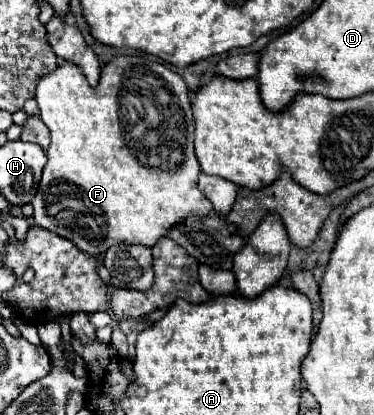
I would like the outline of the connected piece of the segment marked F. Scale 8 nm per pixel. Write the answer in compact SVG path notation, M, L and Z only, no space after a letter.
M118 56L110 64L106 64L102 68L100 82L98 82L96 88L88 86L88 82L86 82L84 74L80 74L80 70L76 70L70 62L64 62L52 74L46 74L38 82L36 102L38 102L38 108L40 108L40 118L50 128L50 134L52 134L52 144L46 150L48 164L44 166L38 194L32 200L34 220L36 220L38 226L42 226L42 228L46 228L46 230L70 240L78 250L86 252L88 256L102 256L102 254L108 252L108 248L118 246L118 244L142 244L142 246L152 248L176 224L182 224L190 216L206 218L212 212L212 204L198 190L200 164L198 164L196 154L194 154L194 116L192 116L192 106L190 106L190 96L188 96L186 82L182 80L182 76L174 74L172 70L162 66L160 62L154 62L148 56Z

